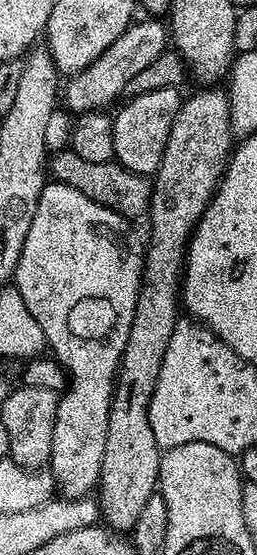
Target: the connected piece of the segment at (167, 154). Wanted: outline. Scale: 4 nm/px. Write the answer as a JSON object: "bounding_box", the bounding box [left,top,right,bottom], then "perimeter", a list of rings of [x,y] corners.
{"bounding_box":[99,88,235,532],"perimeter":[[[221,88],[197,89],[201,90],[182,101],[175,124],[171,124],[171,136],[167,136],[167,148],[163,148],[163,160],[151,178],[153,195],[147,215],[150,230],[149,242],[147,240],[144,247],[143,281],[127,344],[117,368],[99,483],[101,518],[104,525],[114,532],[132,531],[135,520],[139,520],[139,512],[159,490],[157,477],[163,449],[156,442],[148,419],[149,405],[163,365],[164,352],[179,319],[177,306],[179,310],[189,240],[221,184],[235,146],[228,93]]]}

